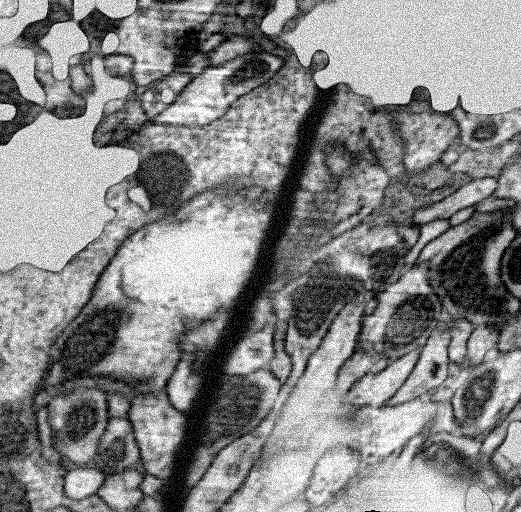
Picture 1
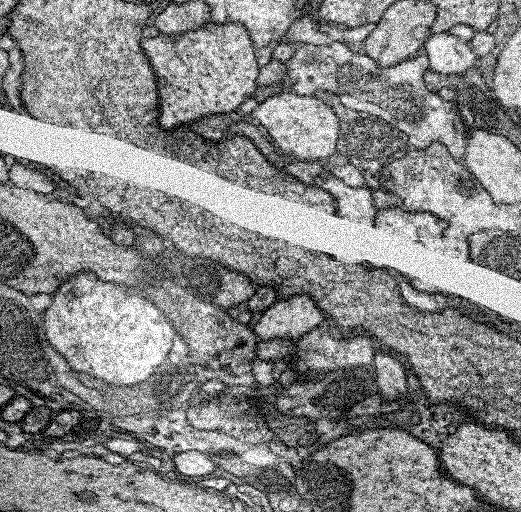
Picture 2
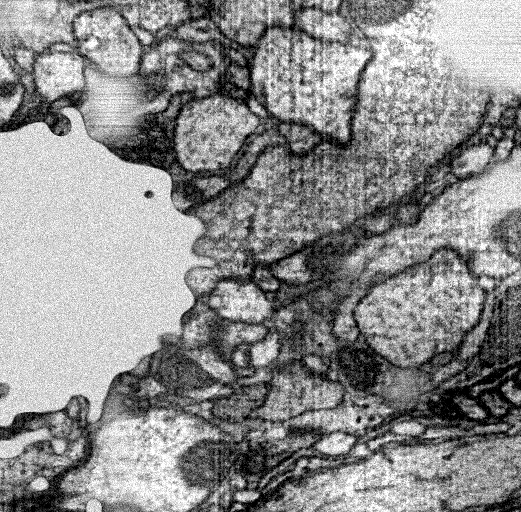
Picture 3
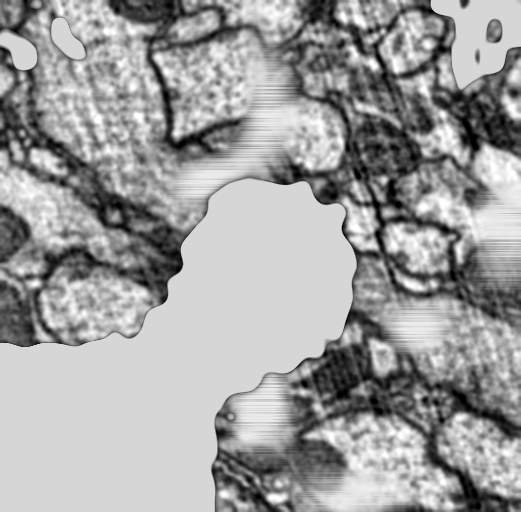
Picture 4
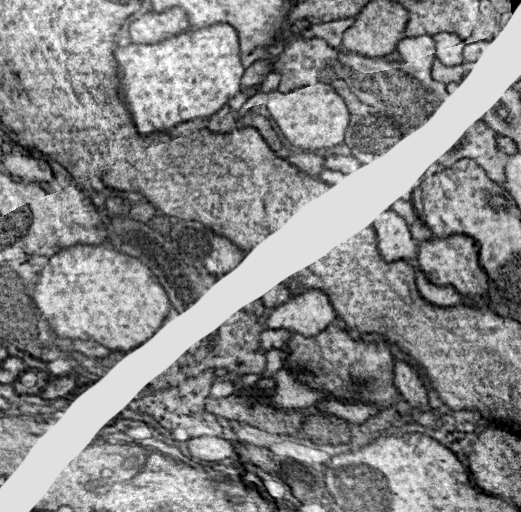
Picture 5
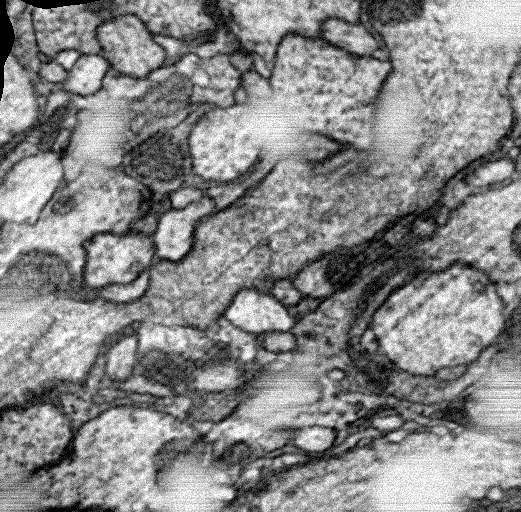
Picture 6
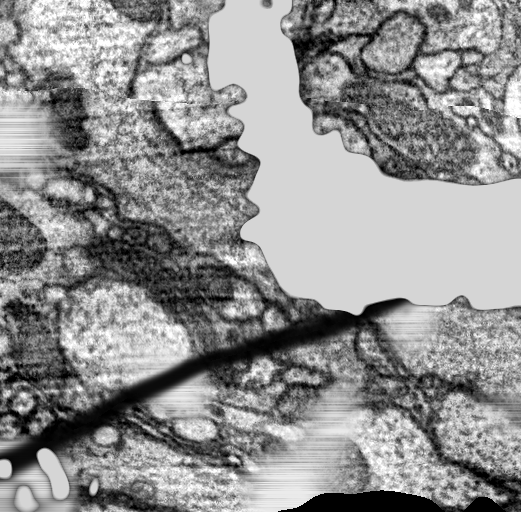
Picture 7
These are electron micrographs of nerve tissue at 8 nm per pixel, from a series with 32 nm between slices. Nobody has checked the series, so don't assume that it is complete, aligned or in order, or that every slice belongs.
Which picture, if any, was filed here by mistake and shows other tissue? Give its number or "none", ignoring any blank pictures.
1

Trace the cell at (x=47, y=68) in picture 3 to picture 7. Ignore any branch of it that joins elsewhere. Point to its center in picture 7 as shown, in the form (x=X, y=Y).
(x=436, y=69)

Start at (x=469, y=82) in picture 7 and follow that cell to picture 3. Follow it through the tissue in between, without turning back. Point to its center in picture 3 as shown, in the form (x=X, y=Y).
(x=24, y=56)

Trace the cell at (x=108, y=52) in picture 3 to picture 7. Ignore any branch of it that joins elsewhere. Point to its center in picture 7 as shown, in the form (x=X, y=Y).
(x=393, y=49)

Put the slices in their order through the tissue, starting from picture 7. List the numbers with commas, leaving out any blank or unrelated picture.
7, 5, 6, 2, 4, 3

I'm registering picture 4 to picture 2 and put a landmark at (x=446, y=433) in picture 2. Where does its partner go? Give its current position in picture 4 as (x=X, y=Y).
(x=437, y=419)

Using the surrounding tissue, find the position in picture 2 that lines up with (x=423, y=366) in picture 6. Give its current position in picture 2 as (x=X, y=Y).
(x=123, y=377)

